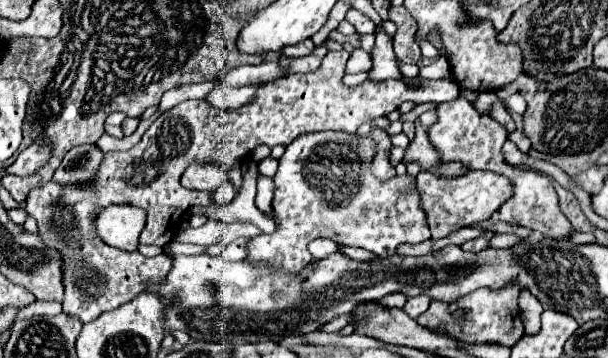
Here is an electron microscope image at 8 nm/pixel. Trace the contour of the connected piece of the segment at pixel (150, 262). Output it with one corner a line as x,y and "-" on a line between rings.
329,51
321,63
321,67
315,73
309,75
285,75
273,83
267,83
263,87
259,87
255,101
247,103
241,109
215,109
211,107
207,101
203,99
191,99
185,103
179,103
177,107
165,111
141,137
141,141
131,147
129,151
111,151
103,157
97,175
87,181
87,183
75,183
75,185
61,185
57,181
47,181
37,185
31,193
27,203
27,213
37,221
39,225
39,237
41,241
55,249
61,255
63,261
63,287
65,287
65,297
63,297
63,311
69,315
75,315
77,319
81,319
83,323
89,323
93,319
97,319
101,313
117,309
119,305
127,303
127,295
129,301
133,297
137,297
141,291
145,291
145,287
149,283
163,283
167,273
171,271
173,259
165,253
155,257
143,257
141,253
125,253
121,249
109,247
105,245
97,233
95,233
95,217
103,207
109,205
135,205
147,211
147,221
145,229
139,237
140,244
156,245
164,247
175,237
177,229
179,229
179,219
181,215
193,207
193,205
209,205
211,197
209,193
199,193
199,191
189,191
185,189
179,179
183,175
183,171
189,167
189,163
195,163
197,159
201,163
217,163
221,169
225,169
227,173
235,167
237,161
249,157
253,153
255,147
259,145
267,145
267,147
275,147
275,145
289,145
293,139
297,139
303,133
315,133
315,131
327,131
327,129
341,129
345,133
355,133
357,127
363,121
371,121
377,115
385,115
389,111
399,109
401,103
411,101
415,105
421,103
445,103
445,101
453,101
459,95
459,85
439,79
439,81
427,81
421,79
421,87
419,89
409,89
405,87
401,81
395,79
387,79
387,81
365,81
357,87
347,87
343,83
343,75
345,75
345,63
349,59
347,51

